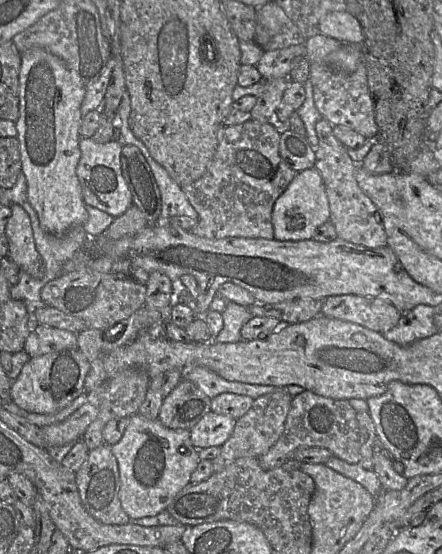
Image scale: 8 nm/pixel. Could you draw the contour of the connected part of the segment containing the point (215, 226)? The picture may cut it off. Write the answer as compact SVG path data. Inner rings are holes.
M254 120L221 128L215 154L206 172L197 181L182 187L188 201L198 213L198 223L190 230L192 234L211 240L235 237L274 239L272 224L274 204L298 173L280 156L280 137L281 133L272 124Z

